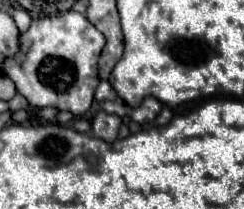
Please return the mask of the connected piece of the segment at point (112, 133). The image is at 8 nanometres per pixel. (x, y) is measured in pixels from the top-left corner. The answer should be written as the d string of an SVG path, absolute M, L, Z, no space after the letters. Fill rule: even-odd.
M103 109L97 111L97 115L93 117L93 127L91 127L91 133L107 143L113 143L117 139L117 131L119 131L119 125L121 125L121 117L117 115L109 115L105 113Z

